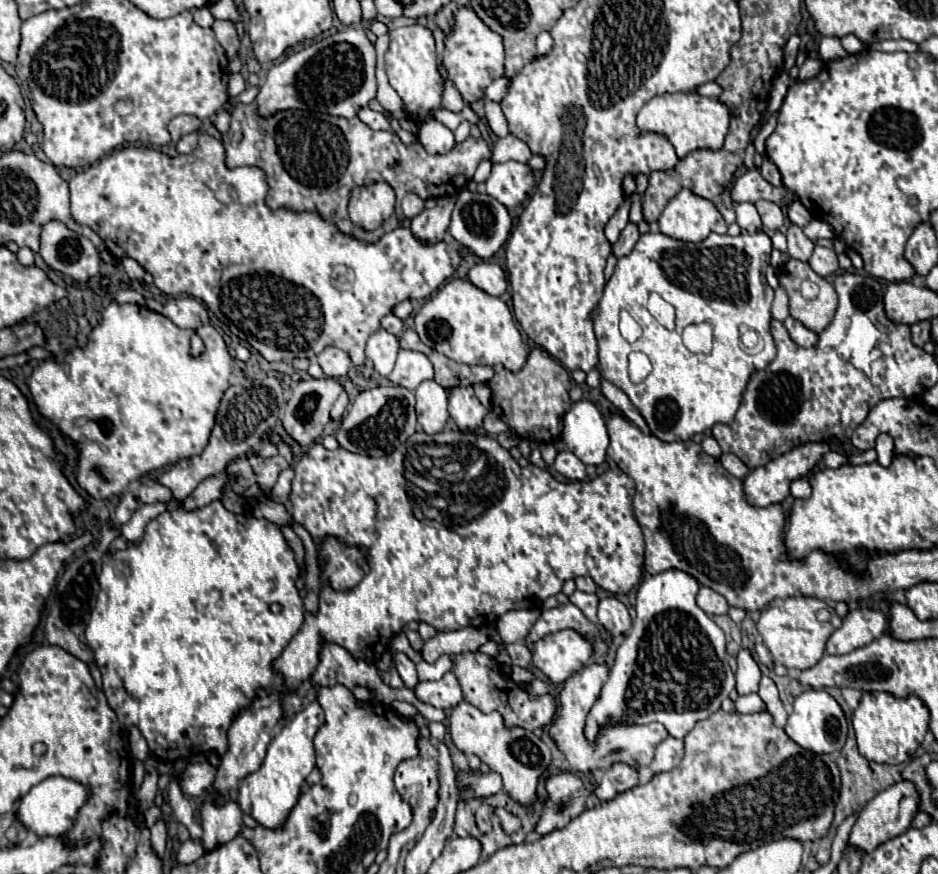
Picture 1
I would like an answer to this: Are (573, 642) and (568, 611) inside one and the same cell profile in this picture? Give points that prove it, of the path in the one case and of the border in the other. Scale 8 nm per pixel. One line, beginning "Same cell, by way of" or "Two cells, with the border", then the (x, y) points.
Two cells, with the border (545, 637), (564, 629), (571, 629), (576, 631), (576, 633), (580, 633), (582, 637), (591, 641), (592, 644)

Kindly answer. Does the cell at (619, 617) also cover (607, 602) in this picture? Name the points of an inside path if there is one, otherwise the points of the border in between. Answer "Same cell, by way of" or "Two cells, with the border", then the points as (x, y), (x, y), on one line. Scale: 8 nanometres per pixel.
Same cell, by way of (613, 610)

